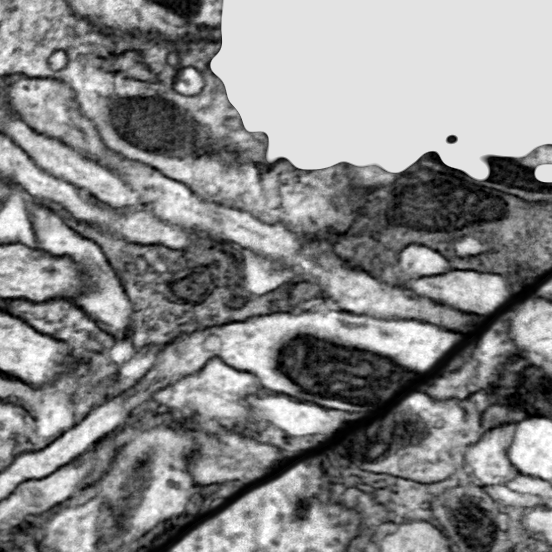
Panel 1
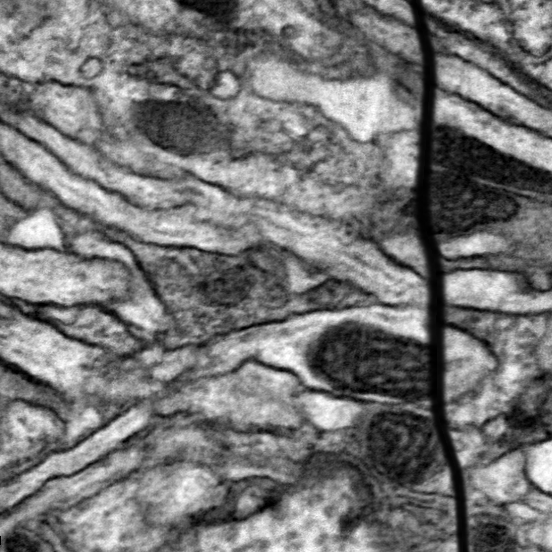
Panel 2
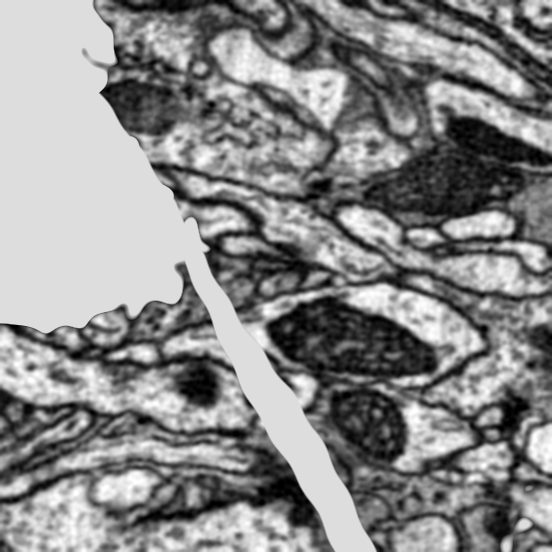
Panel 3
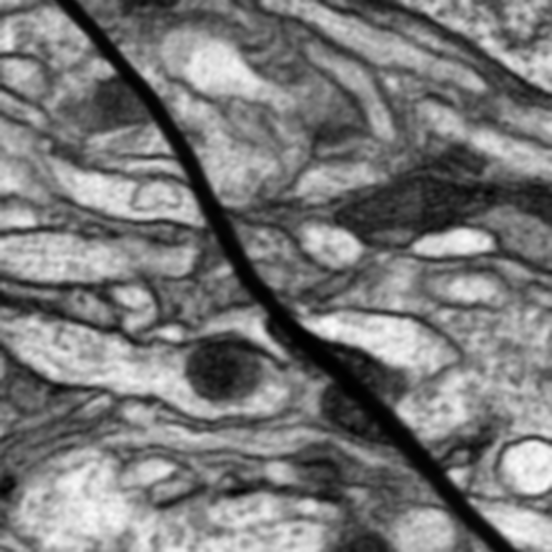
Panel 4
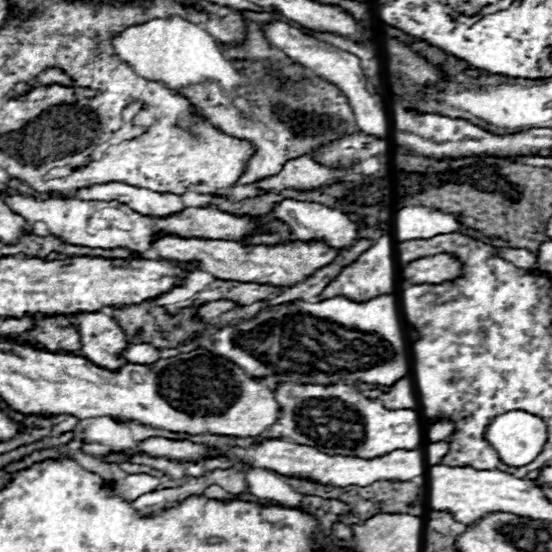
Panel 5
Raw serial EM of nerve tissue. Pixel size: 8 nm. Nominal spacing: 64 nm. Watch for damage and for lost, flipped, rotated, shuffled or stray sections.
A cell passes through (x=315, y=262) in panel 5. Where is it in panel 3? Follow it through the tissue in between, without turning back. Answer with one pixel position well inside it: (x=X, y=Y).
(x=236, y=246)

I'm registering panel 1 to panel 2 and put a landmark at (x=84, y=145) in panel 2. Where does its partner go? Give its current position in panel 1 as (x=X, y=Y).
(x=52, y=139)

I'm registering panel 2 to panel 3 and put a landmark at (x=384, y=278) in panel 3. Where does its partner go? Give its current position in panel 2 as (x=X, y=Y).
(x=416, y=296)

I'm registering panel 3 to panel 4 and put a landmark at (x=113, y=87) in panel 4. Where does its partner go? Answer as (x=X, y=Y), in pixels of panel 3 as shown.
(x=109, y=93)

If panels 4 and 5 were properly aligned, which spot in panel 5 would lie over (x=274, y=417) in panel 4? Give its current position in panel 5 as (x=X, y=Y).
(x=252, y=429)

